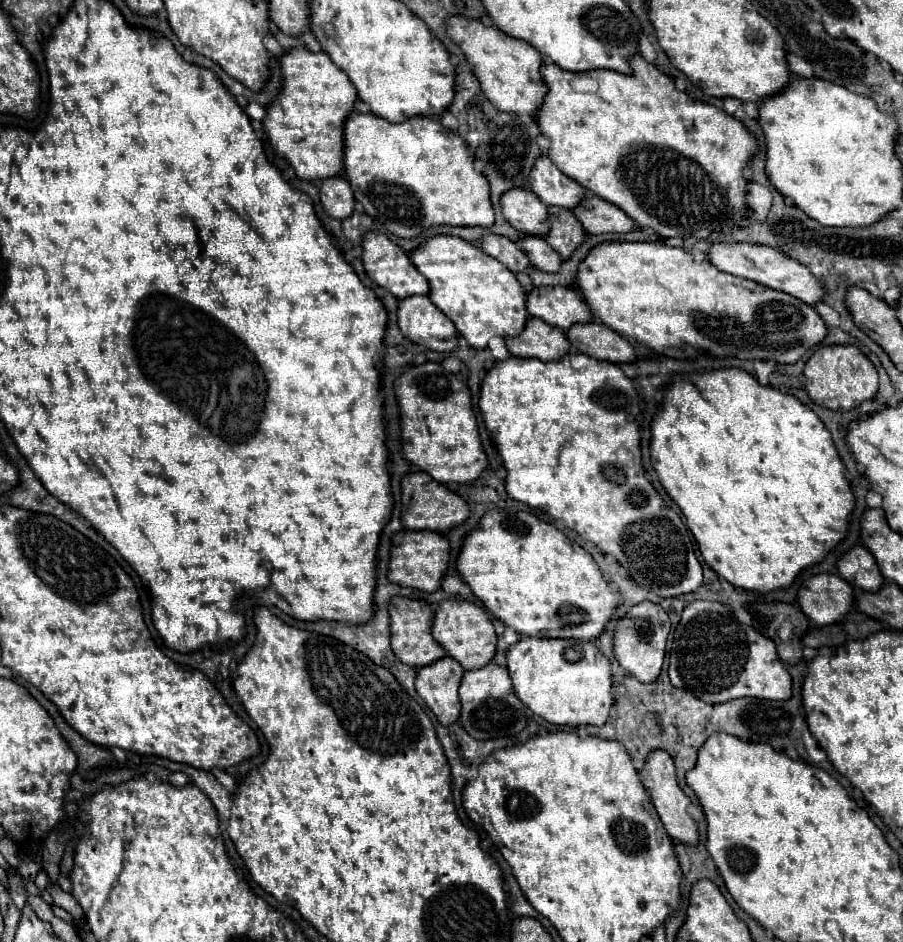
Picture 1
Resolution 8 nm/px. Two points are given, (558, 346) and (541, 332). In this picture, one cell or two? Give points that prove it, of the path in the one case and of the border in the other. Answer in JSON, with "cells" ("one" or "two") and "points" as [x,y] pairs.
{"cells":"one","points":[[548,338]]}

